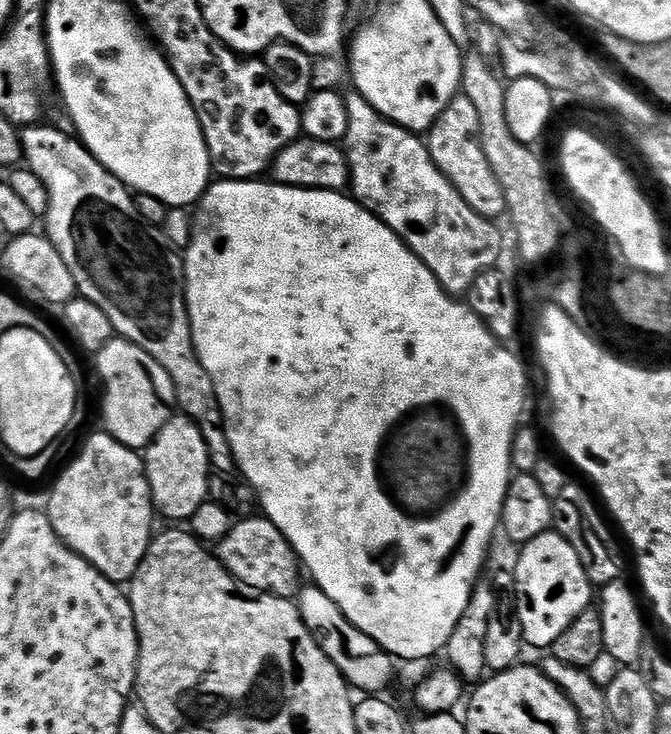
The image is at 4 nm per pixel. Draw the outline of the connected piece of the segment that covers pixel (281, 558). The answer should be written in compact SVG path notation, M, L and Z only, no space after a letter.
M255 514L249 520L237 519L230 534L218 545L218 559L238 582L259 592L269 592L278 598L295 601L300 595L302 565L290 542L263 515Z

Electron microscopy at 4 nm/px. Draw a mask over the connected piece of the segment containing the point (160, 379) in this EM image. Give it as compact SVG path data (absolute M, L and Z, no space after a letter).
M113 338L95 353L96 368L104 383L103 431L114 437L122 446L137 450L147 449L167 429L173 419L172 412L164 405L164 396L173 395L170 374L146 350L123 338Z

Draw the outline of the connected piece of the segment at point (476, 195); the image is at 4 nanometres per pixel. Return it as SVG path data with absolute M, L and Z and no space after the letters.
M457 94L450 102L450 106L446 106L446 110L442 110L442 114L434 122L434 126L428 129L426 143L434 166L438 166L440 173L455 186L458 194L462 194L462 198L466 202L466 206L470 206L470 210L474 210L480 216L485 216L487 220L493 222L499 221L499 216L503 217L507 213L508 207L506 198L502 194L502 186L498 186L498 178L494 178L494 170L490 170L490 162L486 162L486 154L482 154L482 142L478 134L478 113L470 103L470 98L466 98L463 94Z

